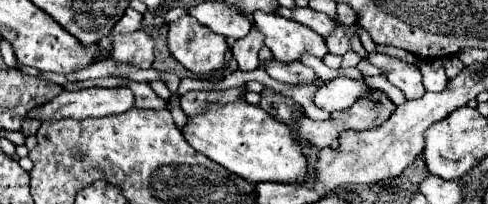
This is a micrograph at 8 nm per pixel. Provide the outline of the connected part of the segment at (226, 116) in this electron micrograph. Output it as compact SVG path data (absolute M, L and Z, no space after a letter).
M246 100L234 104L210 104L204 114L188 118L182 134L194 150L250 182L302 182L308 174L306 158L288 126Z

